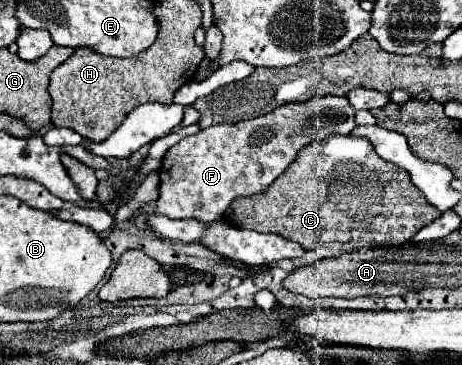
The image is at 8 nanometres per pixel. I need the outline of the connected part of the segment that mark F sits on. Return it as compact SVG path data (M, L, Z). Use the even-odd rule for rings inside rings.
M320 96L308 102L278 106L270 114L252 120L242 120L236 124L216 124L200 130L194 136L186 136L182 142L172 146L162 160L160 174L166 174L166 178L160 178L160 198L154 212L168 218L196 218L200 222L218 220L234 198L264 192L290 166L290 162L296 158L296 152L306 144L322 140L330 134L350 134L356 126L354 114L356 110L350 106L346 96Z

